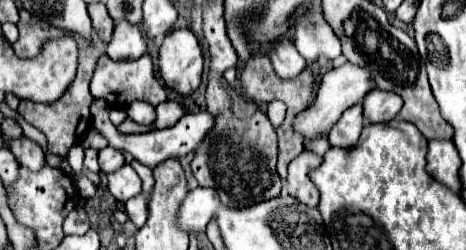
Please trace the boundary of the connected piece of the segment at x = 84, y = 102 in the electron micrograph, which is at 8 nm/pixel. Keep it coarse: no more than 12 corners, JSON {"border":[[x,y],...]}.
{"border":[[78,34],[74,83],[54,103],[22,99],[18,113],[64,157],[90,123],[88,91],[106,43]]}

